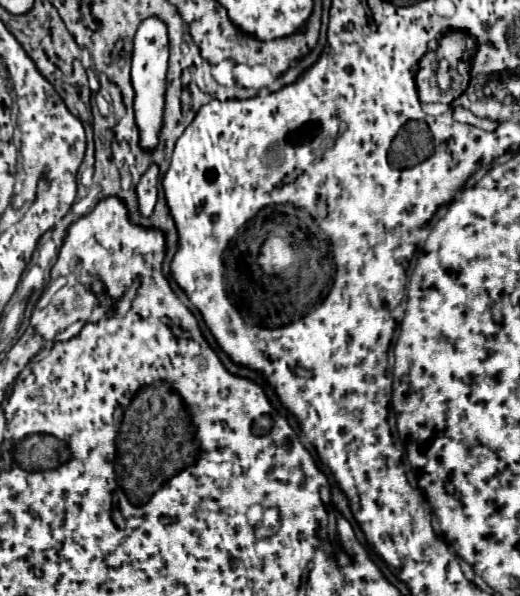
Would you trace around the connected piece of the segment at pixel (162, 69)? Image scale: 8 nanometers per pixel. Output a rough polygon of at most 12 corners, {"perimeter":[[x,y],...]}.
{"perimeter":[[144,19],[134,37],[132,87],[140,147],[162,129],[168,33]]}

